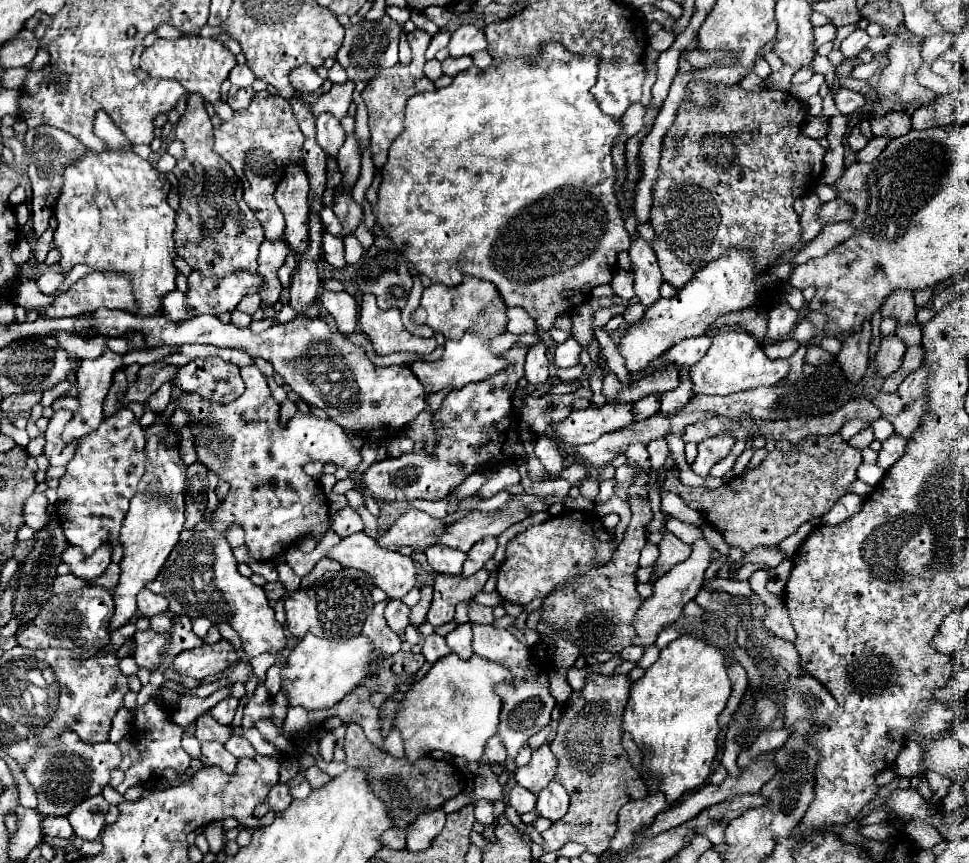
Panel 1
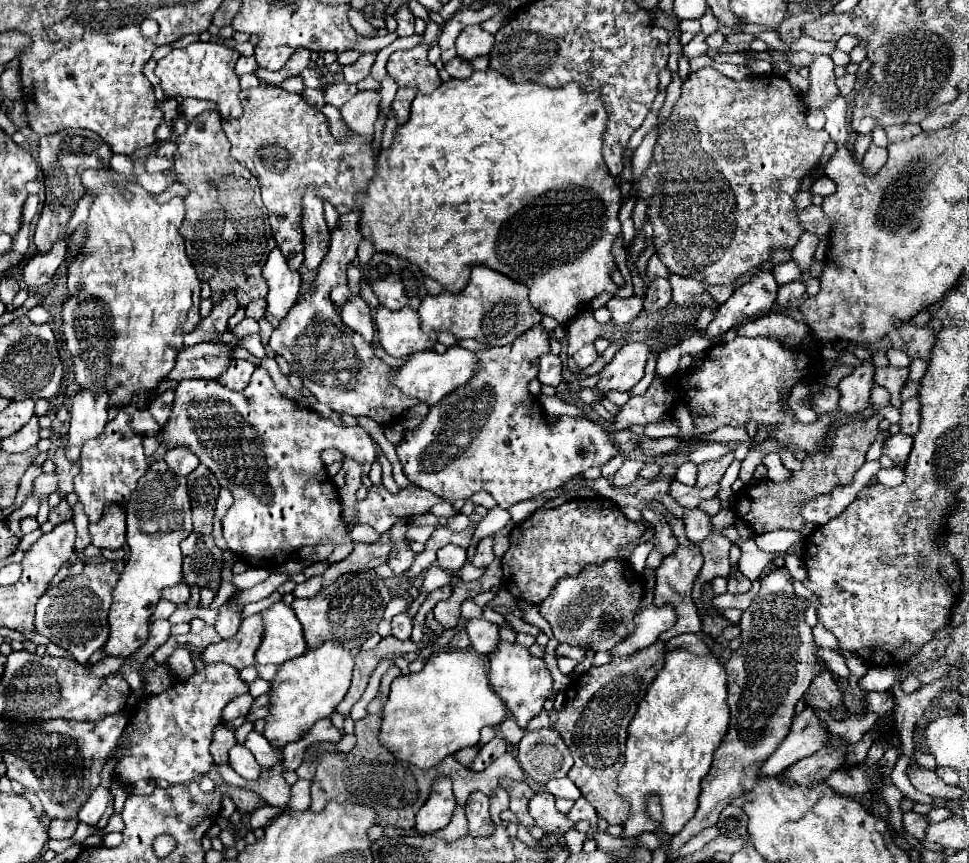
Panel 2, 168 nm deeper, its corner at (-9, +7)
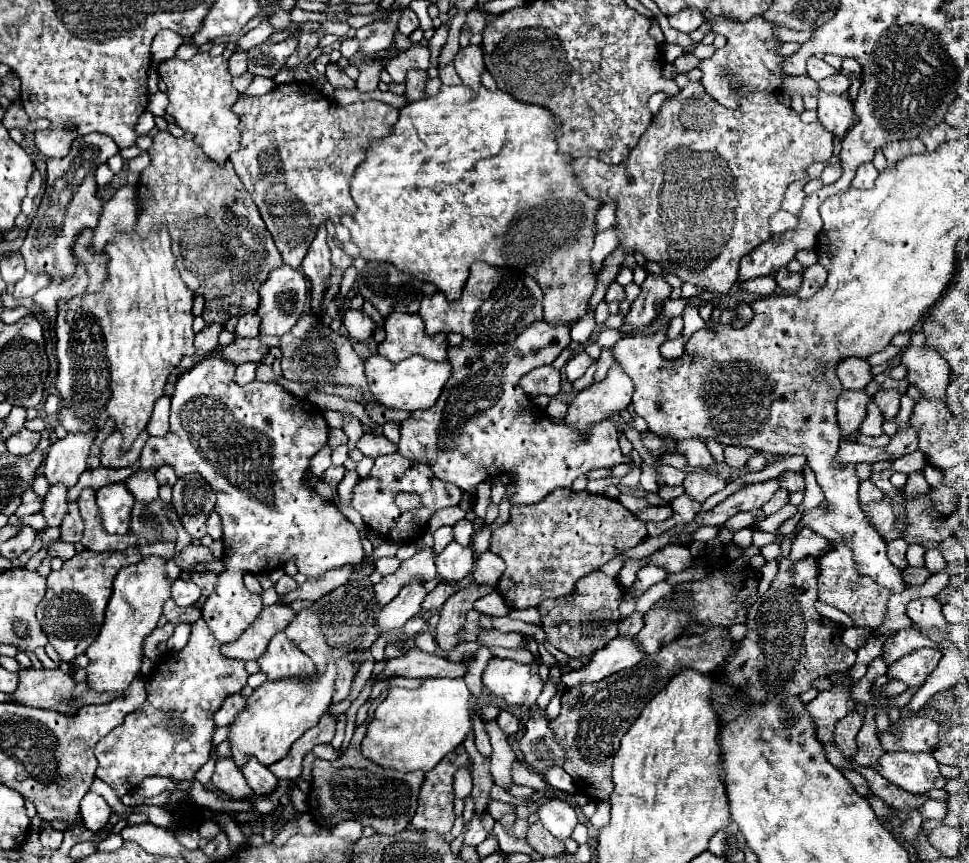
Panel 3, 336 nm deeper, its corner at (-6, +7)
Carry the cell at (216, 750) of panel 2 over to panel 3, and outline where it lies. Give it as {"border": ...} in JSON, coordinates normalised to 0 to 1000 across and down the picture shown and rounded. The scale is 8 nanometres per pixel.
{"border":[[[232,877],[232,879],[224,882],[218,907],[224,917],[232,919],[236,926],[253,926],[253,924],[261,921],[259,912],[251,903],[249,891],[240,884],[238,877]]]}

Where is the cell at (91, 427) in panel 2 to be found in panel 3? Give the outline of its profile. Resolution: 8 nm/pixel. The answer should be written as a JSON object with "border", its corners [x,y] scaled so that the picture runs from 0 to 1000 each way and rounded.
{"border":[[[92,497],[88,502],[69,502],[69,506],[59,509],[46,530],[46,553],[51,560],[67,560],[69,564],[77,562],[82,550],[90,543],[90,527],[98,511],[100,497]]]}

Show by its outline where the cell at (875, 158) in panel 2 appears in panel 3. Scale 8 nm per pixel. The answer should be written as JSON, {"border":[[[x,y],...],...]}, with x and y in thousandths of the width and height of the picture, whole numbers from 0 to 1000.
{"border":[[[891,189],[884,196],[882,207],[880,207],[878,214],[884,217],[884,219],[899,219],[901,212],[903,212],[903,207],[905,207],[905,203],[907,203],[907,198],[901,194],[901,189]]]}

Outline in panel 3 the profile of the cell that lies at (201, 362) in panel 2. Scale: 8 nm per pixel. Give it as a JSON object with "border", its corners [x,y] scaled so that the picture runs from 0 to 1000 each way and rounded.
{"border":[[[243,393],[234,402],[226,400],[222,407],[224,414],[228,414],[240,423],[249,423],[255,418],[267,421],[276,409],[278,409],[278,404],[267,393]]]}

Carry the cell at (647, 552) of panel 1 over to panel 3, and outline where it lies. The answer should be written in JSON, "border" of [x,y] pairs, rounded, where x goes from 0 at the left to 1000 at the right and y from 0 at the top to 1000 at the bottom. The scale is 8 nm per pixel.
{"border":[[[676,655],[664,657],[664,659],[657,664],[657,673],[653,676],[653,685],[662,689],[662,687],[668,685],[674,676],[684,673],[684,671],[686,671],[686,664],[688,664],[688,662],[682,662],[682,657],[676,657]]]}

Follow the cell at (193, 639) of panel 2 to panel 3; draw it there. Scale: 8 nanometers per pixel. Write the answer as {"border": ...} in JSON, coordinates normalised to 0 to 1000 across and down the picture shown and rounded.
{"border":[[[203,717],[197,724],[195,745],[179,757],[176,764],[168,764],[164,775],[156,782],[158,801],[154,801],[152,791],[152,810],[146,822],[133,826],[125,842],[119,842],[117,849],[100,861],[98,875],[102,889],[98,898],[119,914],[123,924],[156,898],[181,905],[199,903],[216,882],[218,854],[222,847],[220,829],[232,808],[247,803],[255,791],[253,768],[230,761],[226,750],[212,717]]]}

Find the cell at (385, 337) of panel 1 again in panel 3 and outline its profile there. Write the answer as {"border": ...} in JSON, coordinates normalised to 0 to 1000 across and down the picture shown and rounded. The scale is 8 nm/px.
{"border":[[[406,363],[397,367],[397,395],[391,400],[391,411],[399,414],[401,418],[410,421],[414,416],[420,416],[422,411],[437,411],[439,416],[447,418],[459,418],[461,416],[461,390],[457,386],[451,388],[439,388],[434,386],[437,370],[432,365],[422,365],[422,363]]]}

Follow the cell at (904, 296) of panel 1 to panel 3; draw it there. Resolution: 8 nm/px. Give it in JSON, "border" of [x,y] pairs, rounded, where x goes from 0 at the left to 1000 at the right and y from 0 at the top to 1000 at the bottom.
{"border":[[[938,400],[930,409],[930,423],[936,425],[938,444],[946,446],[950,455],[965,462],[975,462],[975,451],[979,444],[979,423],[963,402]]]}

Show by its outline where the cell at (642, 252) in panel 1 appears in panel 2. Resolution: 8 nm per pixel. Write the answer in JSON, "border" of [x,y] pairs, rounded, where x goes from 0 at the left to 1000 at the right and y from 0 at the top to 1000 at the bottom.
{"border":[[[675,323],[669,335],[667,335],[667,346],[665,346],[665,360],[681,360],[693,349],[693,335],[689,323]]]}

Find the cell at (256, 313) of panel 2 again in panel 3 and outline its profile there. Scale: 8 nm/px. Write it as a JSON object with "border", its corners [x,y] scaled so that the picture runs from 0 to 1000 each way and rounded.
{"border":[[[257,360],[253,363],[251,367],[247,367],[247,374],[245,374],[245,388],[247,390],[265,390],[267,388],[267,363],[265,360]]]}

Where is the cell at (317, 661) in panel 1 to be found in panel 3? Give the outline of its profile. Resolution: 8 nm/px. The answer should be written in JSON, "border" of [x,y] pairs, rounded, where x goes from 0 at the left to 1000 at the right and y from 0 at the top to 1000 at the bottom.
{"border":[[[340,764],[337,775],[333,780],[321,782],[321,787],[288,787],[276,789],[273,794],[265,796],[255,808],[255,822],[245,829],[238,838],[236,859],[240,863],[240,879],[249,889],[257,875],[263,875],[267,884],[280,886],[292,879],[300,863],[321,842],[329,838],[329,833],[337,826],[342,817],[342,808],[346,803],[346,787],[348,787],[348,771]]]}

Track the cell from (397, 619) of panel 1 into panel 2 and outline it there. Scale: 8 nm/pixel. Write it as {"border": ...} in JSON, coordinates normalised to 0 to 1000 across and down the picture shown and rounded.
{"border":[[[419,710],[409,713],[405,717],[405,731],[402,731],[402,736],[409,738],[409,740],[419,743],[419,740],[423,740],[423,733],[425,733],[425,720],[423,720],[423,715]]]}

